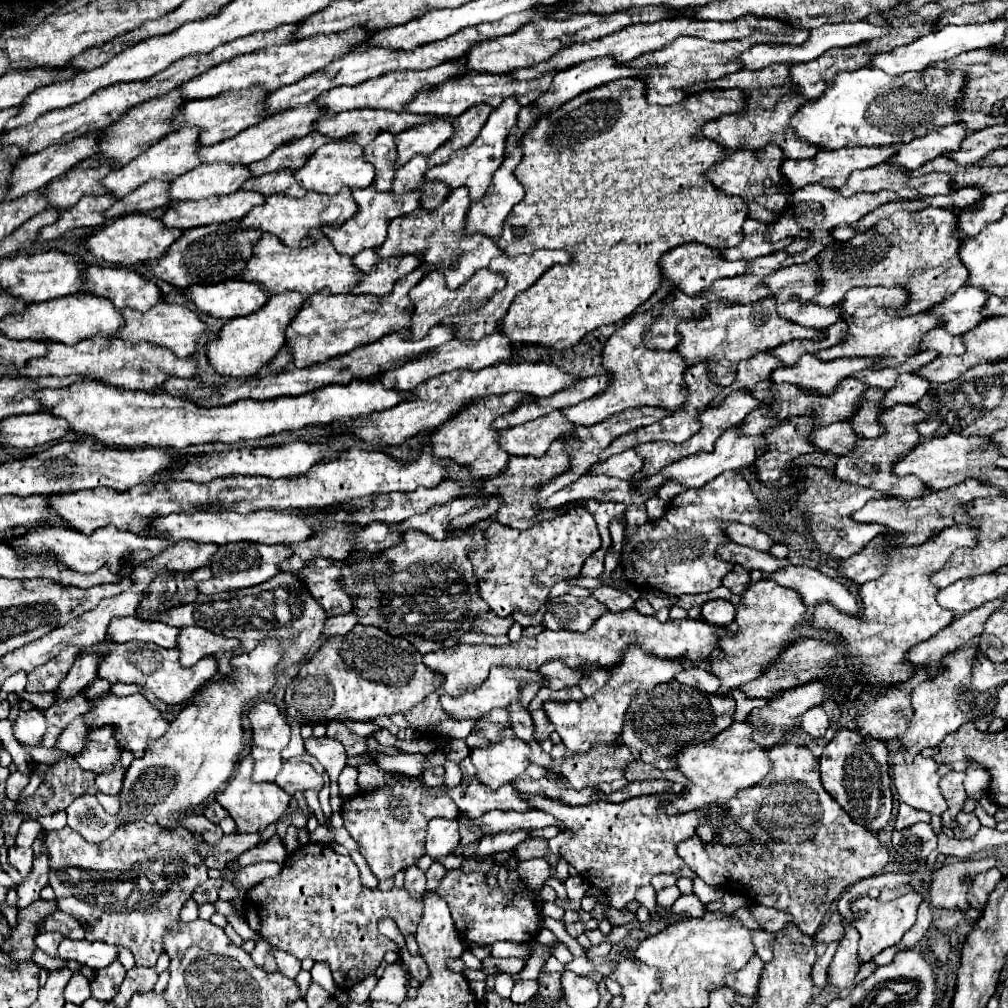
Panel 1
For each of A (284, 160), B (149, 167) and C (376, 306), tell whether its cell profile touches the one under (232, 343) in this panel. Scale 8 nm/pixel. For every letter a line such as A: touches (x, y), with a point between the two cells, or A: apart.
A: apart
B: apart
C: touches (291, 321)

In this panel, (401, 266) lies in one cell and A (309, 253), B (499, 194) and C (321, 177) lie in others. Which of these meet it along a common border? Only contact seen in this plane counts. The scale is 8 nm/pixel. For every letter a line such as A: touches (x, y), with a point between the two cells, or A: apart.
A: touches (362, 274)
B: apart
C: apart

